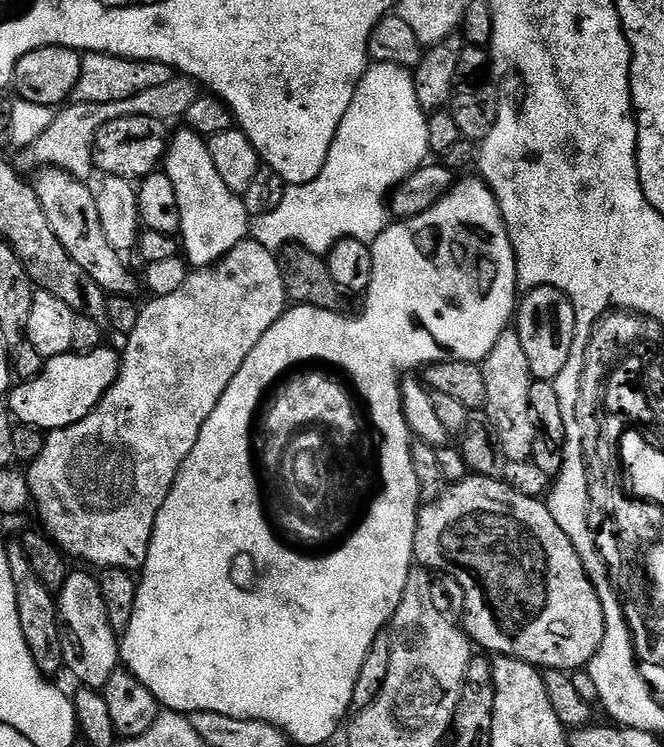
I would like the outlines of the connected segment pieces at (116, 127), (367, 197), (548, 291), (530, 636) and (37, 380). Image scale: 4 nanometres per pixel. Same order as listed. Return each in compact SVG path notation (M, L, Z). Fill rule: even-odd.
M127 116L106 122L96 135L96 149L92 151L94 168L104 176L117 176L139 182L163 165L168 154L169 125L158 118Z
M373 63L364 71L362 82L358 82L358 90L354 94L354 102L350 102L350 110L346 110L346 118L342 118L342 126L338 126L338 134L334 138L334 146L330 146L330 154L326 158L326 166L322 166L322 174L318 174L318 178L314 178L314 182L310 182L309 184L289 186L282 198L282 203L278 206L278 210L274 210L270 214L262 214L255 217L250 224L251 239L258 241L259 244L266 246L275 253L279 253L285 244L301 244L303 248L319 256L324 256L339 240L345 240L346 238L354 238L355 240L365 242L374 241L382 235L390 223L389 200L392 192L410 173L418 171L421 164L429 159L429 156L428 116L424 113L422 106L418 102L413 73L407 67L400 67L396 64Z
M534 288L527 293L528 296L519 301L518 311L514 317L514 330L522 338L522 346L526 349L526 359L530 361L530 370L533 380L555 381L558 374L562 374L562 366L566 366L566 358L570 358L570 350L575 348L574 326L576 315L574 306L569 302L568 296L556 288Z
M469 474L465 480L459 480L457 484L448 484L442 495L434 502L424 504L416 518L415 563L433 573L454 578L454 582L458 582L458 586L462 586L464 595L462 627L468 639L477 649L496 656L518 658L541 670L562 670L571 674L587 669L594 654L598 654L598 646L602 646L602 634L604 633L602 602L598 602L598 594L582 566L582 558L578 558L578 550L574 550L574 542L570 542L570 538L566 538L566 534L562 534L562 526L558 526L558 522L554 522L554 514L550 514L547 503L544 500L526 498L526 494L518 494L518 490L511 483L509 485L504 483L503 479L495 480L489 476Z
M109 346L92 352L68 352L44 361L44 369L32 380L17 383L7 393L6 403L15 419L32 428L53 432L74 422L82 422L100 404L100 399L114 386L120 376L121 353Z

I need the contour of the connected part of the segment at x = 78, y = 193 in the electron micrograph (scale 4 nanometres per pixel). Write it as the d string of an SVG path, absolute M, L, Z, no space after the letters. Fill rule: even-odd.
M44 166L35 173L34 187L42 202L42 210L46 210L46 222L50 222L50 230L54 230L58 242L66 249L66 254L98 282L100 289L108 296L135 297L138 276L124 265L125 257L106 242L106 233L102 231L102 222L98 222L98 202L93 189L85 181L75 180L68 172L55 166Z

